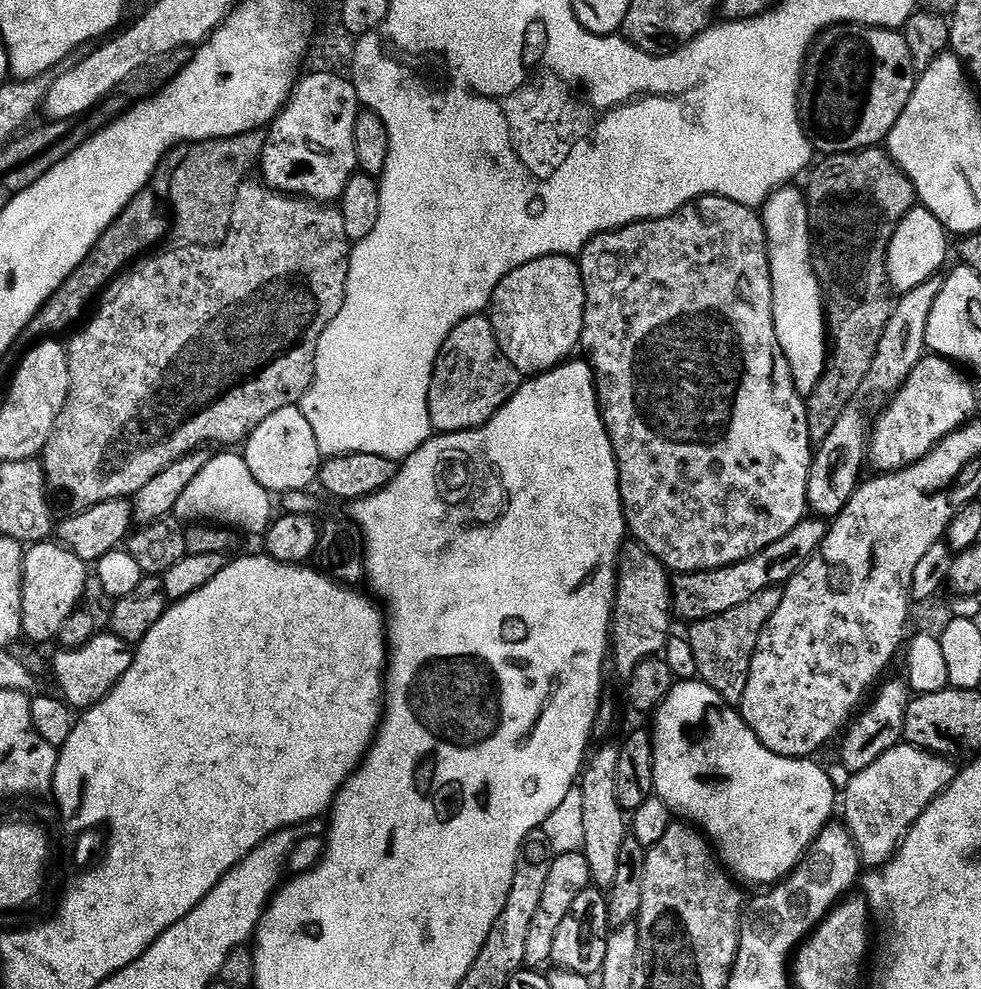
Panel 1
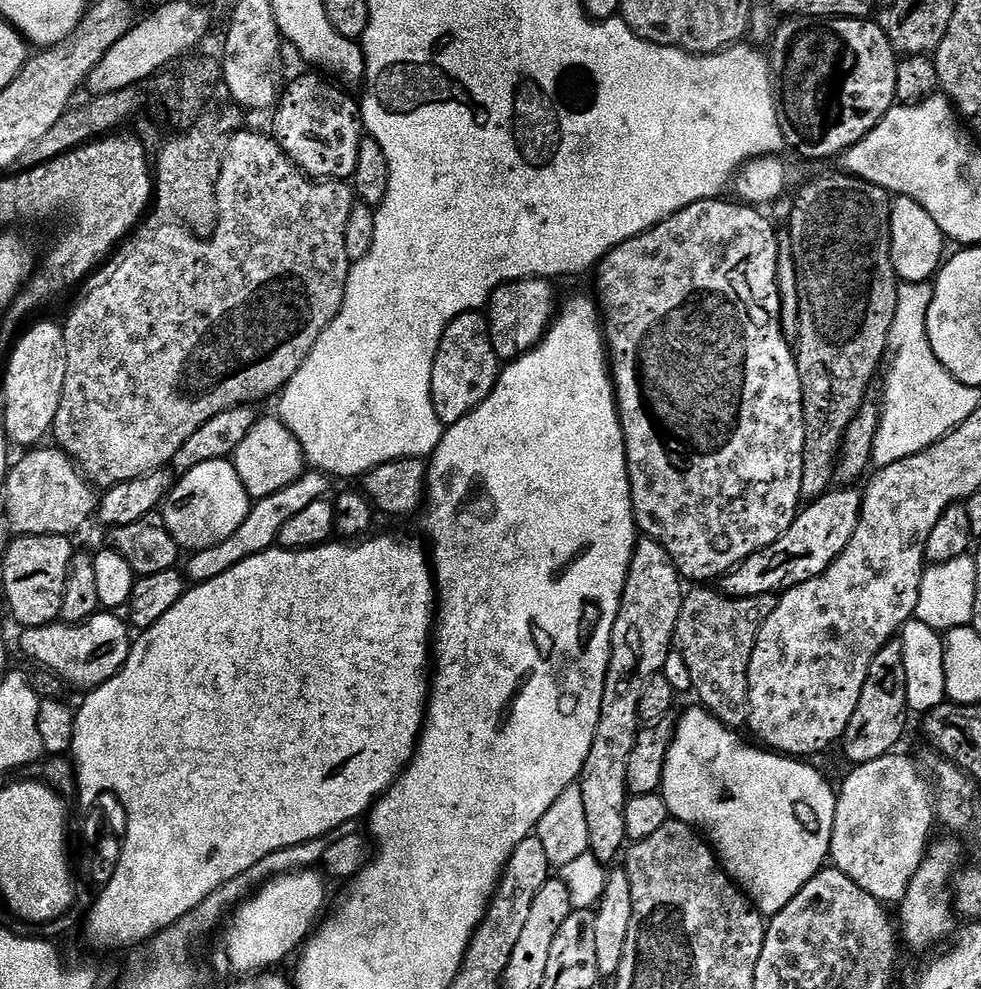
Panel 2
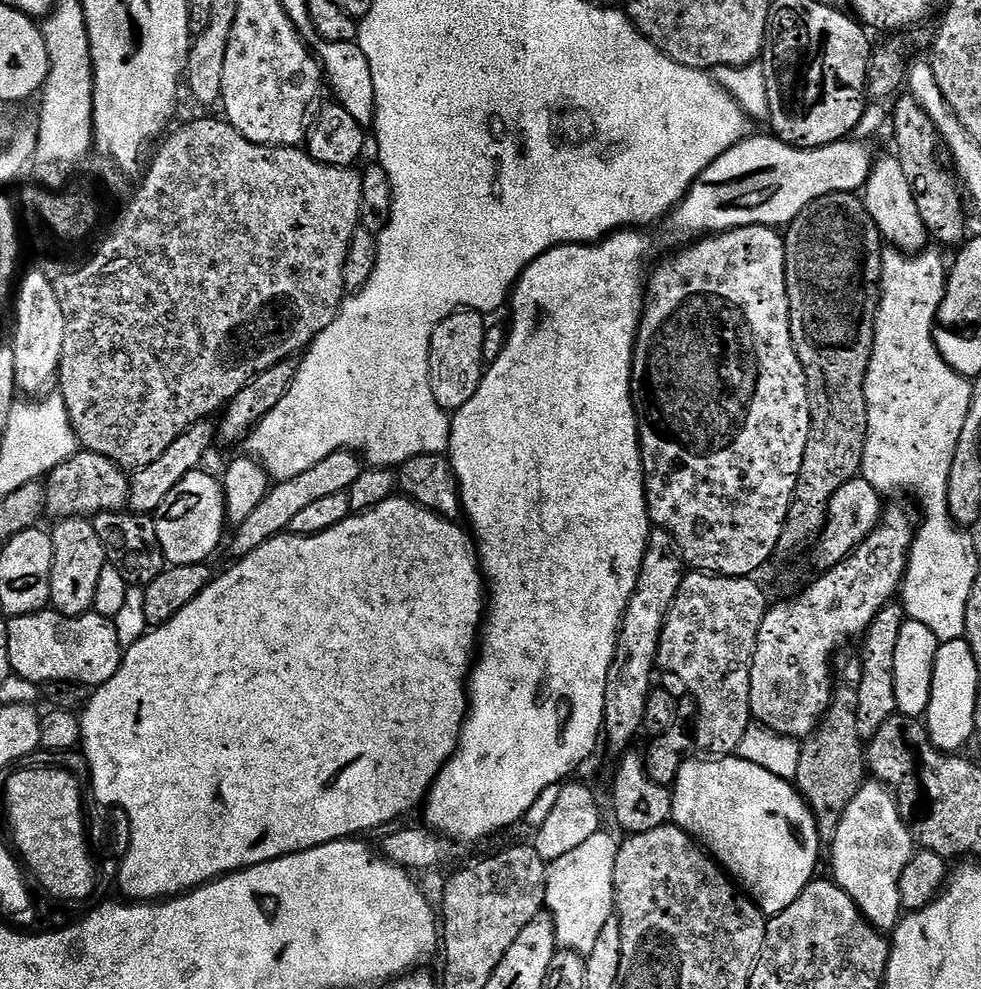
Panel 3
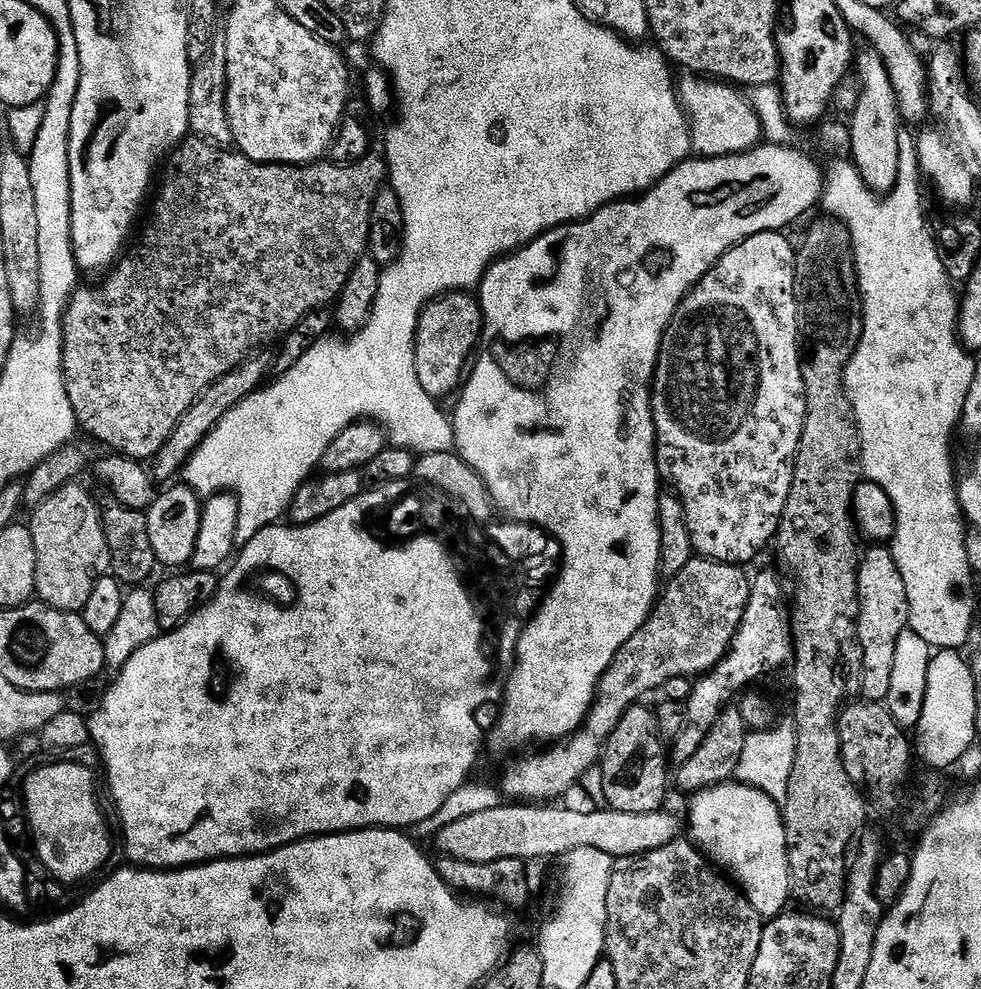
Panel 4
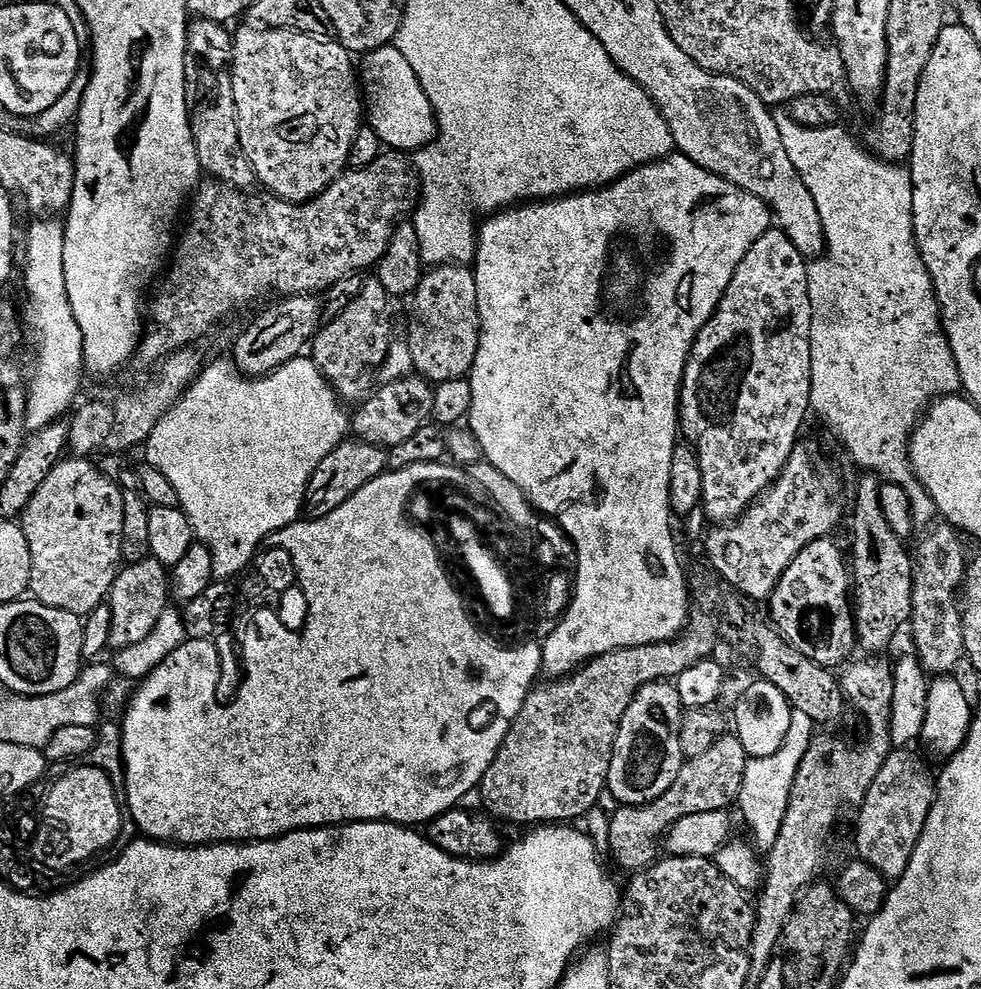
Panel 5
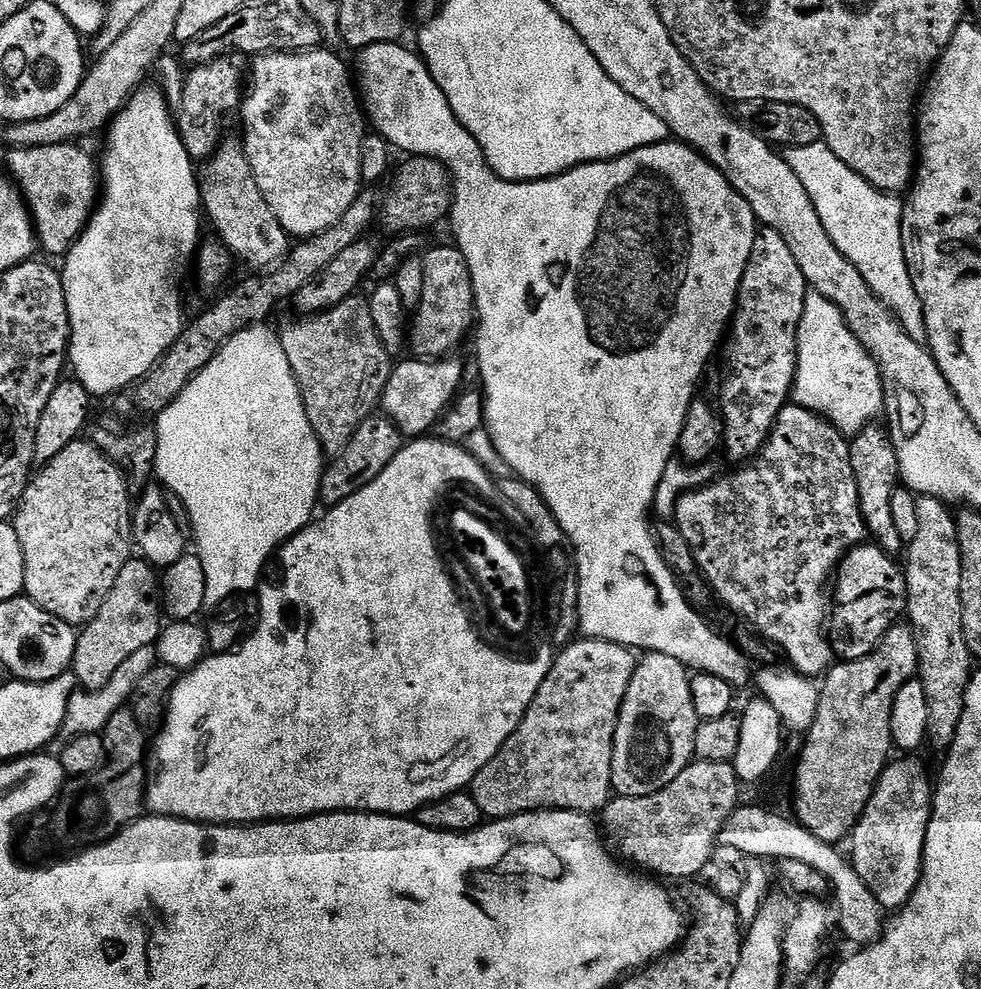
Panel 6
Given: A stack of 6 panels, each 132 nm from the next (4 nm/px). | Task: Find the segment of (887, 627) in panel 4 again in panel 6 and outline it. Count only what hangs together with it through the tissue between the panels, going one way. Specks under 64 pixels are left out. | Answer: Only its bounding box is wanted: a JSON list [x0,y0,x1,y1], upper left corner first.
[848,422,905,554]

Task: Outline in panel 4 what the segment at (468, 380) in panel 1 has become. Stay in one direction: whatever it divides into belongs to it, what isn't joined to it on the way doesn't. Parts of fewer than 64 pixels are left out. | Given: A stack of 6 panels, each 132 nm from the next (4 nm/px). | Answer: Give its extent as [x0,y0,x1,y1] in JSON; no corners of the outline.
[416,294,481,398]

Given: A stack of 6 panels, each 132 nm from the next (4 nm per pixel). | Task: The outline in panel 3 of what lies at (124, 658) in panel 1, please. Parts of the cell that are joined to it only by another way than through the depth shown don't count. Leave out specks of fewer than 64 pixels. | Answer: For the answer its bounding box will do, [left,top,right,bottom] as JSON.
[8,610,122,686]

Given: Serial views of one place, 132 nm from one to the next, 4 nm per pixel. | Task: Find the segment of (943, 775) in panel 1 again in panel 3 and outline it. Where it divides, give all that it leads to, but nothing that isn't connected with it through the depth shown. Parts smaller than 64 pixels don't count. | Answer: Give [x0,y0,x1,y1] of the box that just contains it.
[830,779,914,933]

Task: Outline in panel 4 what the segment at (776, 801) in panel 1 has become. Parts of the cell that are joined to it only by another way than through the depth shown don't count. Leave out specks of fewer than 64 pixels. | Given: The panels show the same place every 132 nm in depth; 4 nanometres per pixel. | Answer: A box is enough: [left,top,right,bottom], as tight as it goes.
[686,782,792,917]

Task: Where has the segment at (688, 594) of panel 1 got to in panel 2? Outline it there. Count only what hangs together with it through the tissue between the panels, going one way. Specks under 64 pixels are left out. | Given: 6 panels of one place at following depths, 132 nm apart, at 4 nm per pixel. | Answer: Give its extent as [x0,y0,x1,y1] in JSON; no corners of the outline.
[719,486,862,600]

